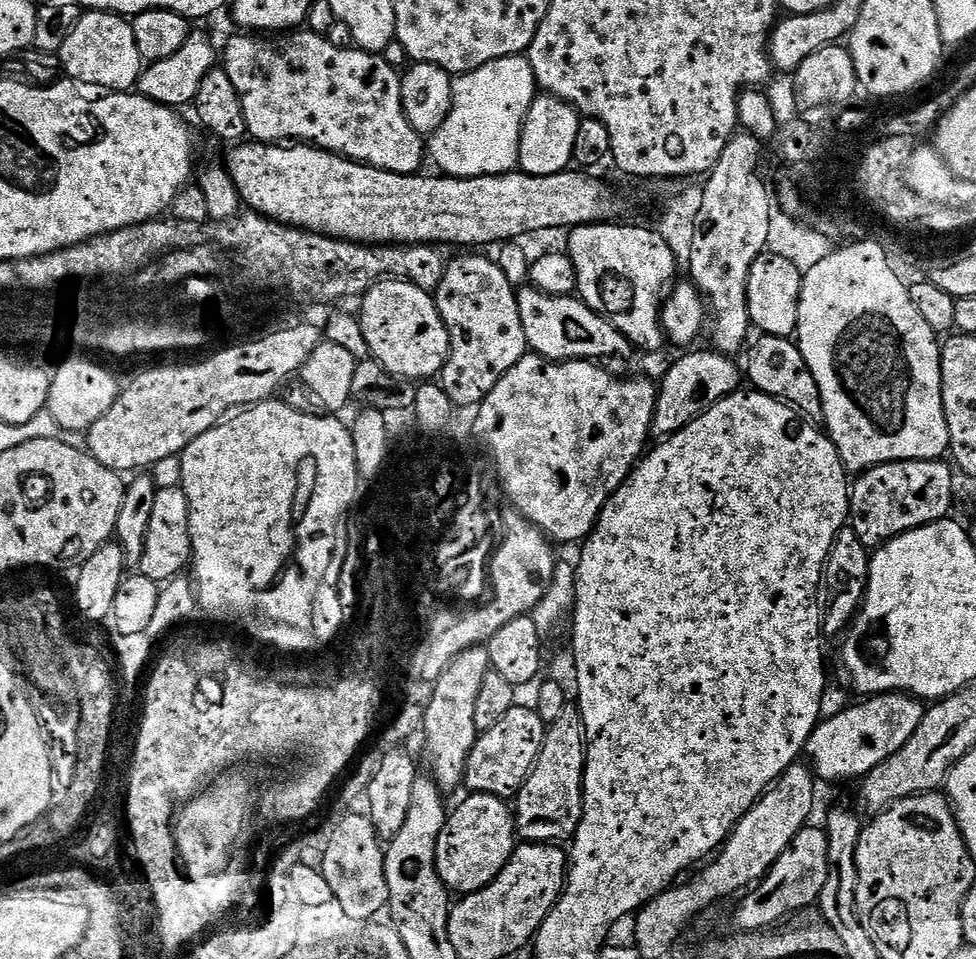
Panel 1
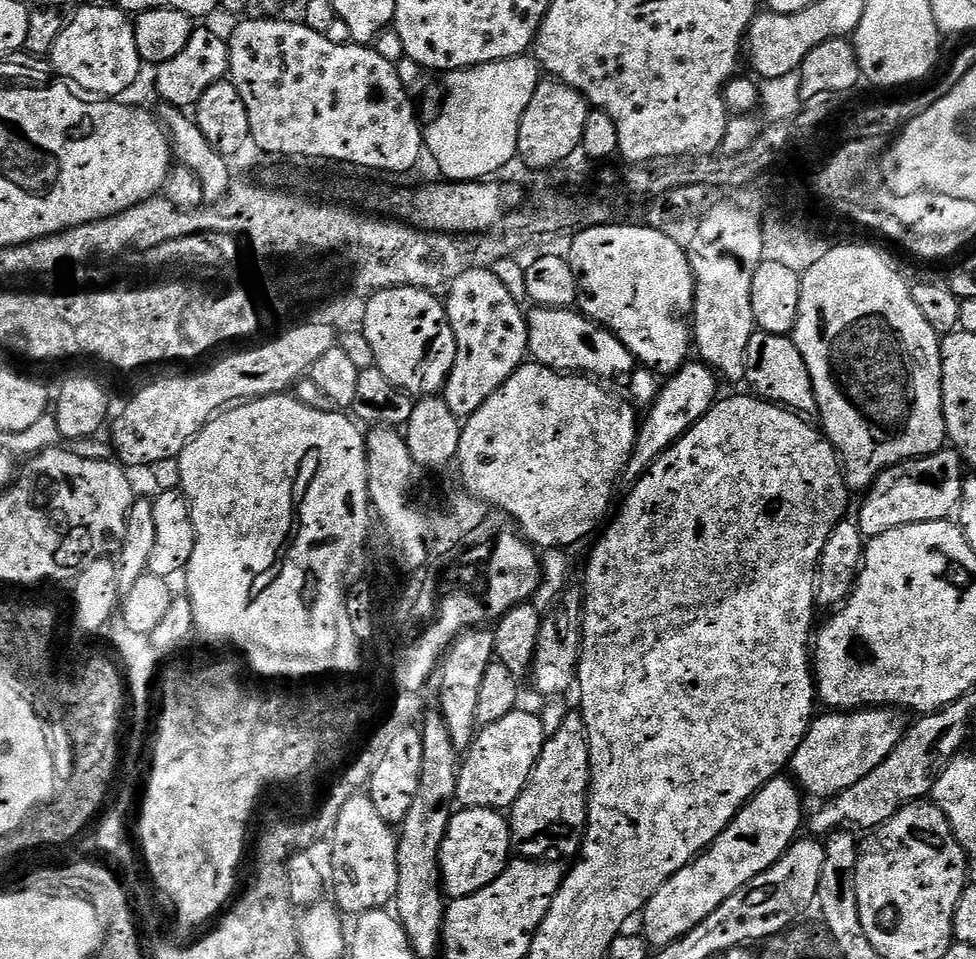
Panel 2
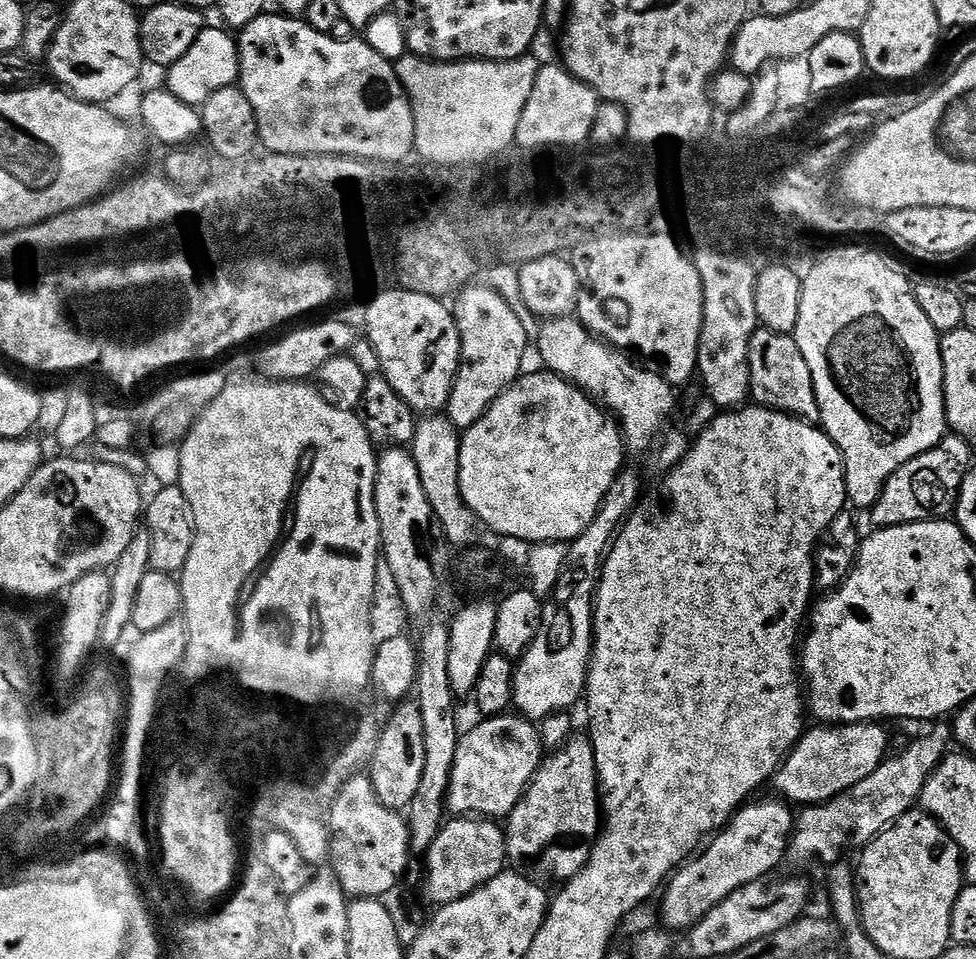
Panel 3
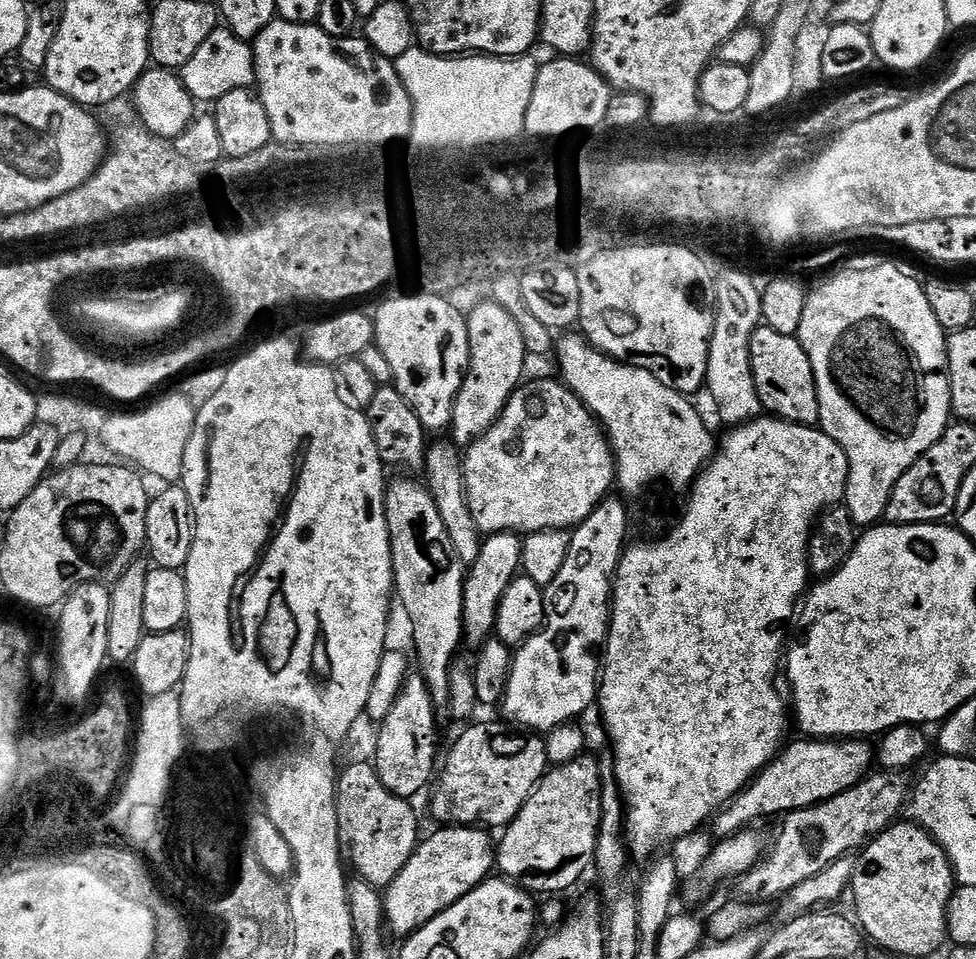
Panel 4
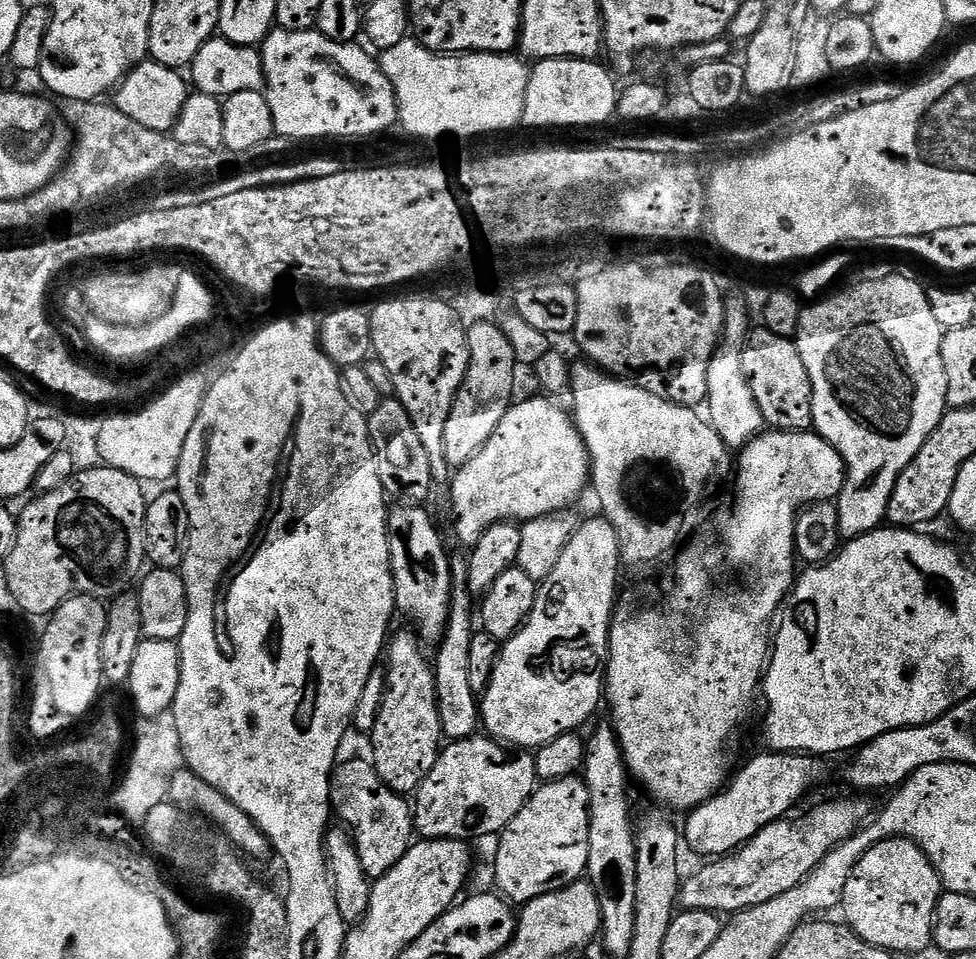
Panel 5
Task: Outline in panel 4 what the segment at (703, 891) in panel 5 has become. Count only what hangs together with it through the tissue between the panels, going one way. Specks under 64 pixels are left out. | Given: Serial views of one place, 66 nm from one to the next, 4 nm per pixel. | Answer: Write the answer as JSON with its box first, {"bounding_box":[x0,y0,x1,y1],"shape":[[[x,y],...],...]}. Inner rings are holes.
{"bounding_box":[734,770,910,902],"shape":[[[880,770],[877,773],[877,776],[865,776],[850,790],[823,800],[813,808],[800,808],[797,812],[787,813],[776,841],[773,844],[771,841],[760,863],[735,881],[734,887],[740,895],[737,897],[744,902],[779,901],[790,890],[794,890],[794,886],[802,886],[806,878],[814,878],[814,874],[826,870],[826,866],[835,860],[852,856],[857,850],[863,849],[873,836],[879,836],[899,817],[896,816],[899,812],[905,811],[910,784],[900,777],[903,775],[899,771]]]}

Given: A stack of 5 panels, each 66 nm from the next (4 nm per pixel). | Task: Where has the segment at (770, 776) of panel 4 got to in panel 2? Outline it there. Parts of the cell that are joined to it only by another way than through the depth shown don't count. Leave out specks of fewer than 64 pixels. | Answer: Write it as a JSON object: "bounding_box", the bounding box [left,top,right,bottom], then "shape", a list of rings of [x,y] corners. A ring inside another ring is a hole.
{"bounding_box":[790,708,910,798],"shape":[[[861,708],[855,712],[832,710],[824,715],[828,716],[817,715],[813,719],[790,765],[795,783],[809,797],[835,798],[854,786],[854,782],[862,782],[874,766],[886,762],[910,727],[909,717],[899,708]]]}

